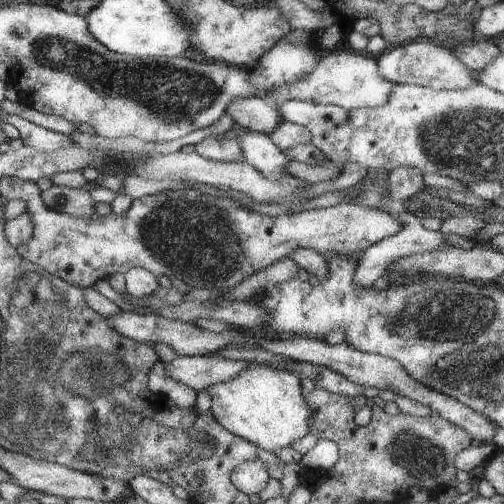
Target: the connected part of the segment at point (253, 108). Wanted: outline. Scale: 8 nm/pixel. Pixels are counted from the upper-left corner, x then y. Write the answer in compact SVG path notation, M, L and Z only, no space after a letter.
M258 97L236 99L225 110L231 123L263 135L269 135L282 120L277 108Z

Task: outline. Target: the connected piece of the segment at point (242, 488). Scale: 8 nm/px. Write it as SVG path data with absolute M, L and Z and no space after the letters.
M244 461L233 468L230 473L230 482L239 493L245 495L258 494L268 480L267 472L262 468L262 462Z

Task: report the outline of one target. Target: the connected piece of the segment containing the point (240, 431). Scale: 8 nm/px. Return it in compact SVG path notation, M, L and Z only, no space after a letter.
M245 366L235 377L203 389L210 399L208 412L226 432L275 453L308 432L310 411L302 402L299 379L281 368Z

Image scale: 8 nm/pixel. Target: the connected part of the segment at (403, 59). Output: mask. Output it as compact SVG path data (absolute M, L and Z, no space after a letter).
M427 40L410 41L403 45L395 45L391 51L383 54L377 59L378 74L387 81L397 84L418 85L419 87L428 87L431 89L463 89L475 83L470 71L461 64L455 57L455 54L449 49L449 46L436 45Z

